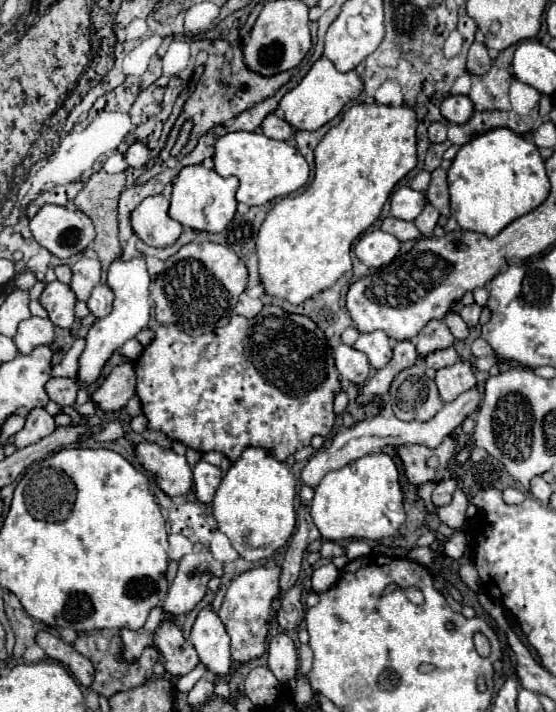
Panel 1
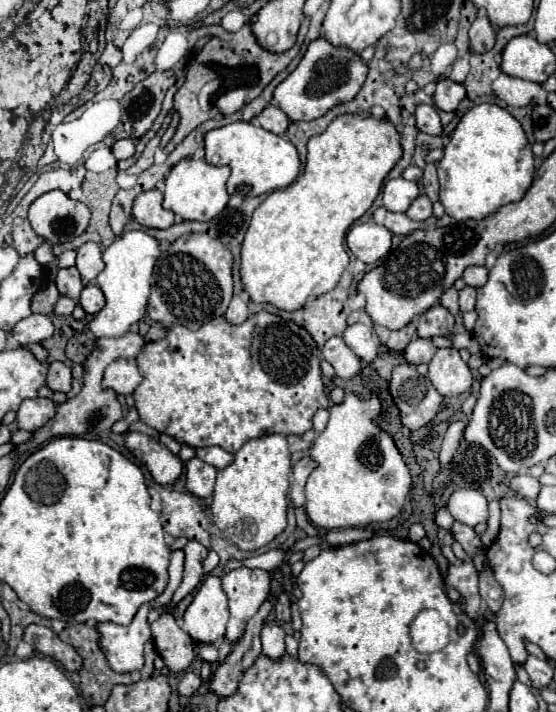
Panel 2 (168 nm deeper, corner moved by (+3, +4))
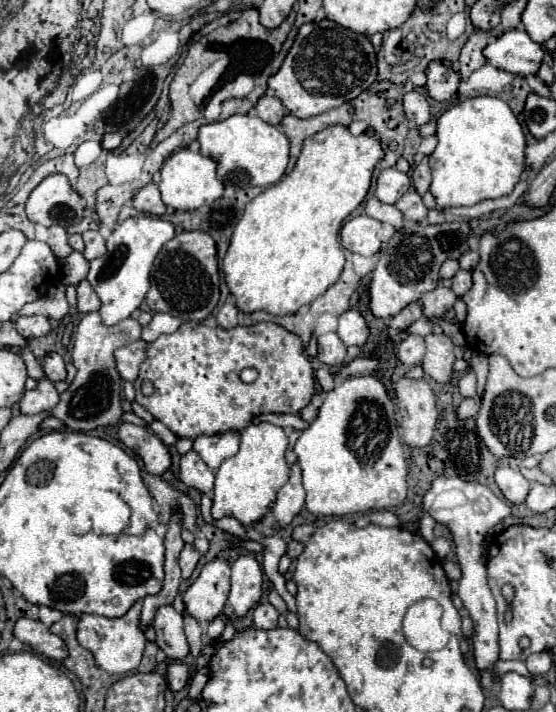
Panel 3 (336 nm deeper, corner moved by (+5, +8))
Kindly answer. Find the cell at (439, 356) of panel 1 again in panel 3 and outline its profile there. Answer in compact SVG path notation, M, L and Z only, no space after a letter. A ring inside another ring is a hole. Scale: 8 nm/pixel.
M410 334L400 346L398 346L398 358L406 366L416 366L422 362L422 356L426 352L426 344L422 336Z

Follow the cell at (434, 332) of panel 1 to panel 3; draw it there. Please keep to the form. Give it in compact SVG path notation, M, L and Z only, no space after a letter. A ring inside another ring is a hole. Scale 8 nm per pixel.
M438 286L436 290L426 292L420 298L424 318L444 318L448 310L454 306L454 302L456 302L456 294L444 286Z

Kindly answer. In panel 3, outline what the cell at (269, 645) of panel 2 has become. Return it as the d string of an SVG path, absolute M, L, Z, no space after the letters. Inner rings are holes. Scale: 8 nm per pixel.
M260 604L254 610L254 628L256 630L274 630L278 628L278 612L272 604Z

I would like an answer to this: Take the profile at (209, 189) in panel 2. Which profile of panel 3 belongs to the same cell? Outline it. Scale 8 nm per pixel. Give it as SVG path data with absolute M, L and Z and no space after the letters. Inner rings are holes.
M182 148L178 152L174 152L162 166L160 170L162 182L160 182L160 194L162 194L162 202L174 210L182 210L182 212L192 212L194 208L202 208L202 206L210 206L214 204L222 192L224 186L222 182L216 178L216 164L214 160L202 156L200 152L192 152L188 148Z

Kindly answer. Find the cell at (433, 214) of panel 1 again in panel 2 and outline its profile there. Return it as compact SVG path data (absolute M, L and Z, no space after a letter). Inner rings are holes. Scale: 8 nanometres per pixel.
M420 194L420 196L410 204L410 208L406 210L406 216L408 216L410 220L418 220L418 222L428 220L428 218L432 216L432 202L428 200L428 196L426 196L426 194Z

